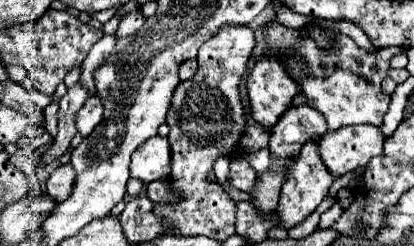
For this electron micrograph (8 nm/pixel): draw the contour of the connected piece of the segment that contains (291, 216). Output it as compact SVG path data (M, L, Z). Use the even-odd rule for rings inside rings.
M316 141L306 143L304 151L300 151L300 159L292 159L292 167L288 167L288 183L284 183L278 203L278 227L292 229L298 223L302 223L308 215L316 211L320 201L328 195L328 189L332 185L332 175L324 171L324 163L316 151Z

